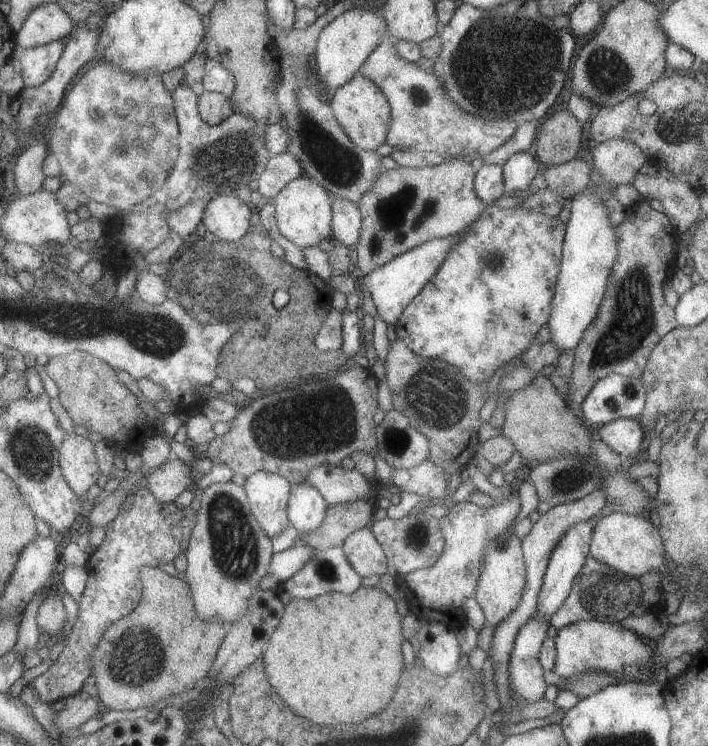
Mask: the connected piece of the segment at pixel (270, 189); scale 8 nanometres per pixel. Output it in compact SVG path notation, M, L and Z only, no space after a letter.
M278 153L272 155L263 172L259 174L257 179L257 191L262 195L264 201L272 200L281 188L302 175L299 162L287 153Z

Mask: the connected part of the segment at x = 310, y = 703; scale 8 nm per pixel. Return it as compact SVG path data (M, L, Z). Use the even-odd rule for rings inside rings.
M359 586L352 594L345 595L337 592L327 592L311 598L306 599L292 599L284 605L283 615L280 617L279 625L271 634L267 646L262 652L261 658L264 664L265 680L269 684L269 688L273 688L273 693L281 700L283 704L293 714L305 718L305 720L315 723L317 725L335 726L339 724L358 724L361 720L365 720L371 714L377 714L381 710L385 710L385 706L389 700L393 698L393 692L397 687L397 680L401 676L403 670L403 654L401 654L401 620L402 618L397 614L395 602L387 596L387 594L378 586L371 588L364 588Z

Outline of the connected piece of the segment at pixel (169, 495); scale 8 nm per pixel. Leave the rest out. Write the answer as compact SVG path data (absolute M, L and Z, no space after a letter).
M169 460L157 466L147 476L146 488L159 503L171 503L183 492L193 487L195 473L183 461Z

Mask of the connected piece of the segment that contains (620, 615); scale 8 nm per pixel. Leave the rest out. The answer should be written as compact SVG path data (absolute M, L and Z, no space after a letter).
M587 556L585 564L579 568L577 576L569 588L569 594L559 604L559 608L551 614L549 625L555 629L583 620L599 620L605 623L619 623L639 606L641 584L637 578L623 576L621 572L613 572L606 564L601 564Z

